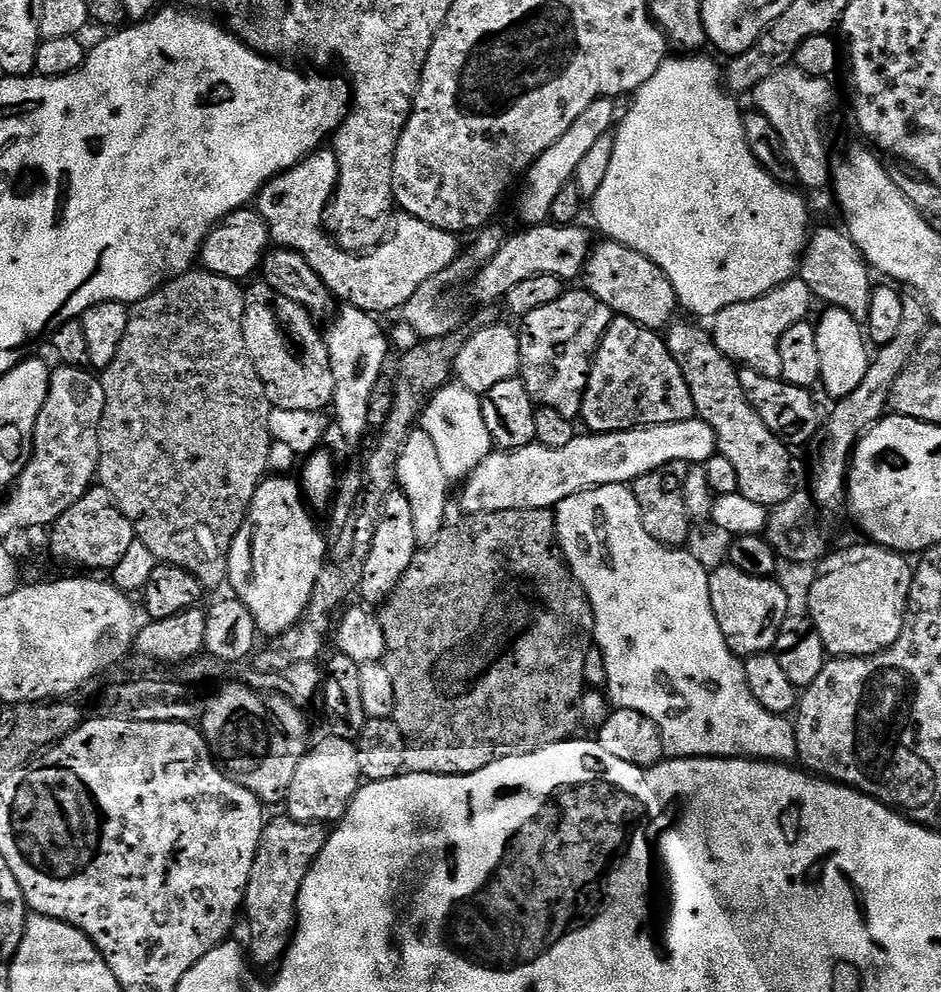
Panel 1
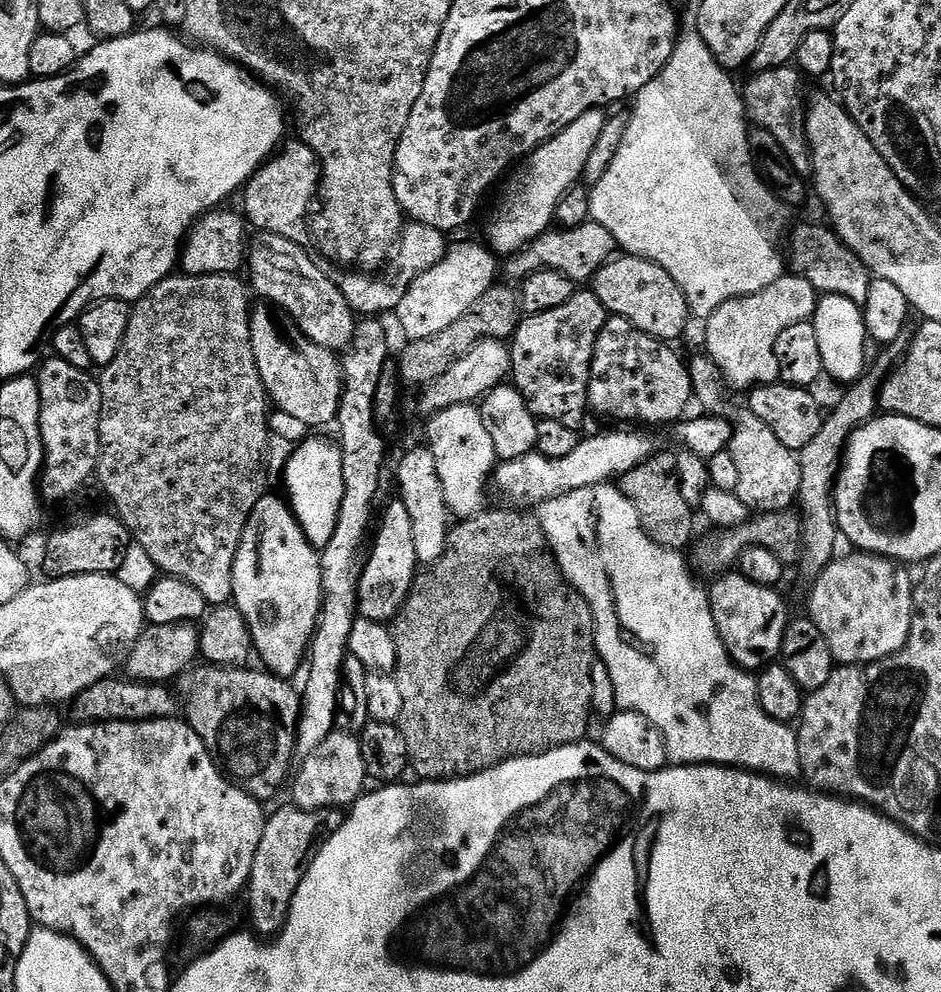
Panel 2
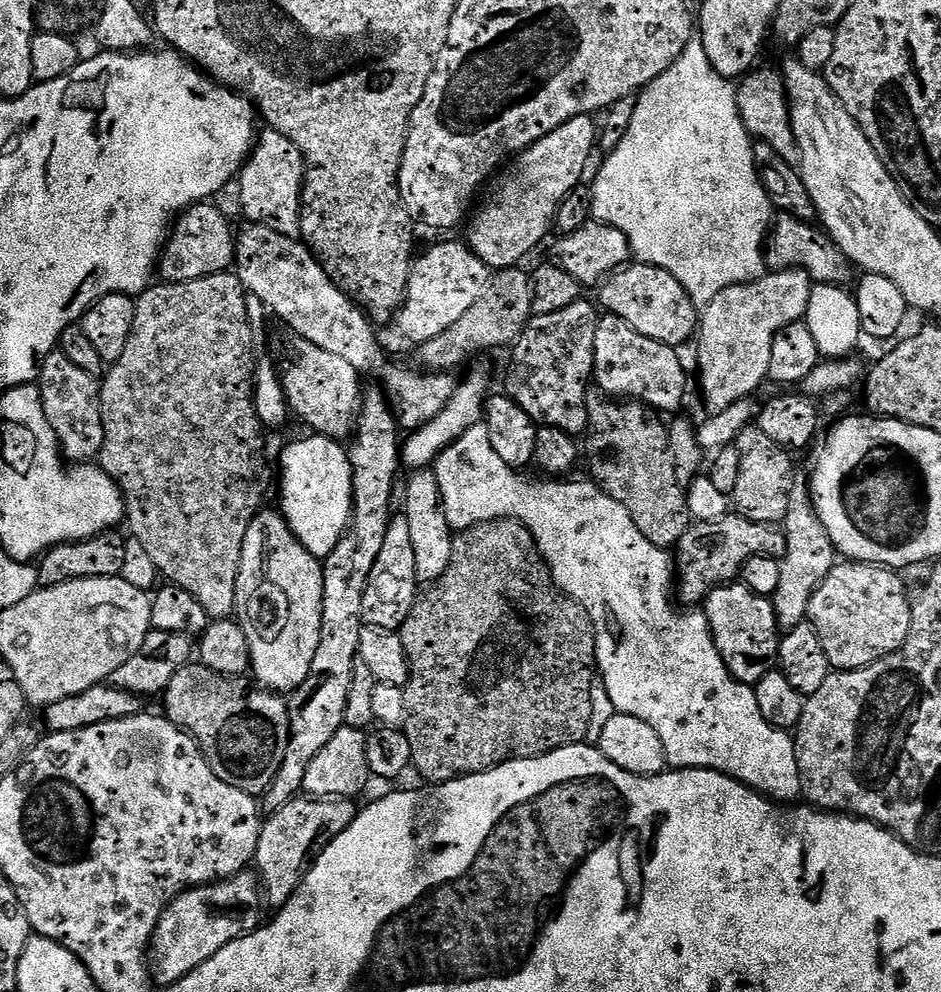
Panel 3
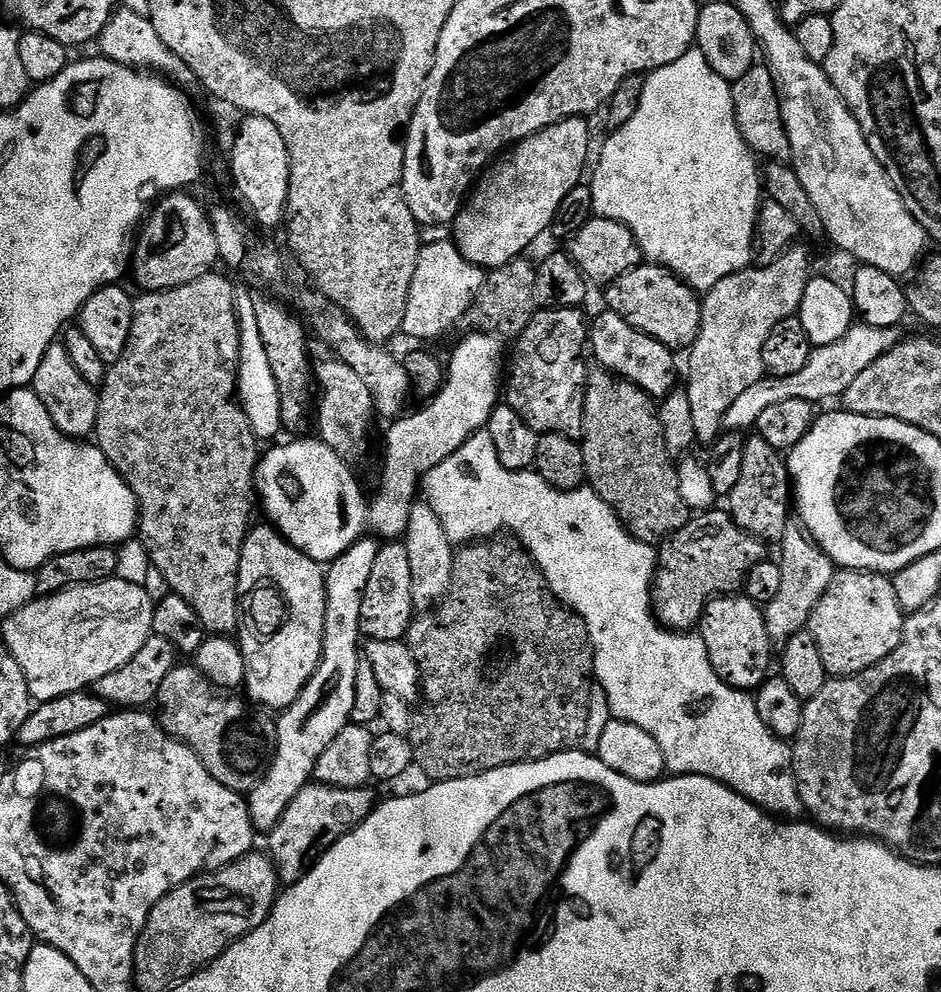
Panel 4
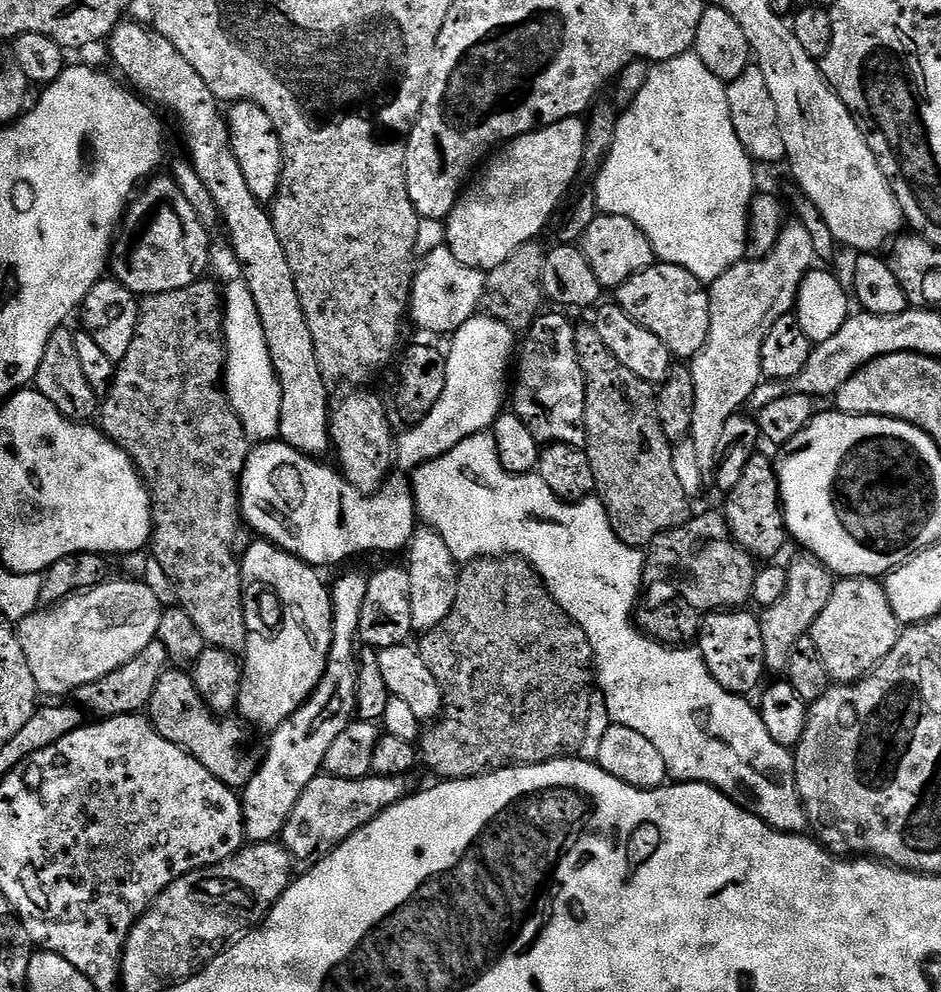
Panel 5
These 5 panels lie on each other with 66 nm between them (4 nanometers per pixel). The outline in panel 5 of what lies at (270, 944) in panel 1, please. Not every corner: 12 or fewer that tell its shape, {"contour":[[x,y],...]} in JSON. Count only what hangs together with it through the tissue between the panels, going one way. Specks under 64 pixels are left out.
{"contour":[[403,776],[334,778],[302,790],[282,843],[297,869],[409,795]]}

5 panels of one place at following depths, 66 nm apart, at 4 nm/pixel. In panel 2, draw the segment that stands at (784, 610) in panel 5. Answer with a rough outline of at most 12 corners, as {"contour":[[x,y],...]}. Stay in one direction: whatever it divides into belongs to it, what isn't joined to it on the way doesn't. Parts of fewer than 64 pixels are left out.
{"contour":[[909,337],[877,351],[798,454],[798,568],[837,555],[832,494],[848,440],[877,415]]}

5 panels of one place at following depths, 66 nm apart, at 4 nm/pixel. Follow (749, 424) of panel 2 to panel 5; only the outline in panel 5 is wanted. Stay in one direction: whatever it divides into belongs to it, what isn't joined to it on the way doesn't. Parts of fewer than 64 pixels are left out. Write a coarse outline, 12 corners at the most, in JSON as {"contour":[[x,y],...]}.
{"contour":[[752,456],[722,515],[737,544],[775,561],[790,544],[775,463]]}

